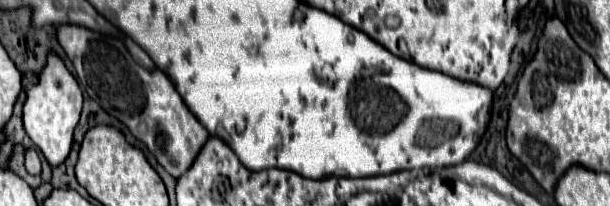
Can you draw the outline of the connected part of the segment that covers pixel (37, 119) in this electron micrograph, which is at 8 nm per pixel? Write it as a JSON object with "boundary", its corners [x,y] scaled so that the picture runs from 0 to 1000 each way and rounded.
{"boundary":[[[82,257],[72,335],[75,345],[69,345],[62,403],[52,432],[46,432],[36,578],[39,578],[39,626],[43,626],[46,665],[69,733],[75,782],[85,811],[92,811],[115,743],[118,646],[121,646],[121,617],[131,568],[131,529],[134,529],[134,442],[128,422],[128,393],[121,383],[121,364],[105,325],[105,306],[89,257]]]}

